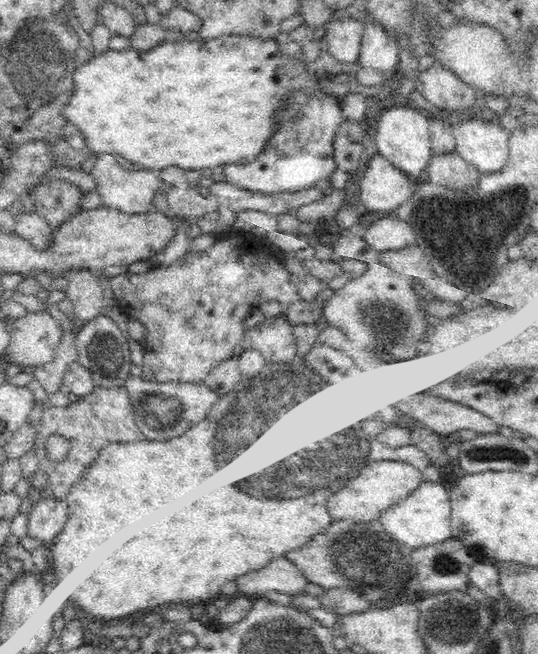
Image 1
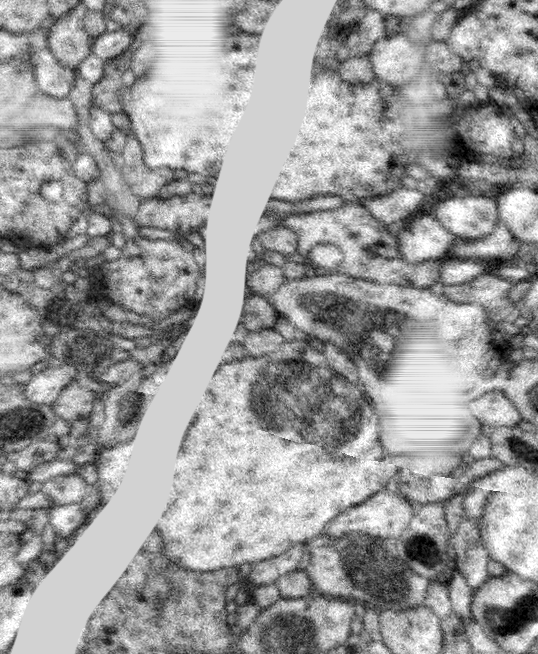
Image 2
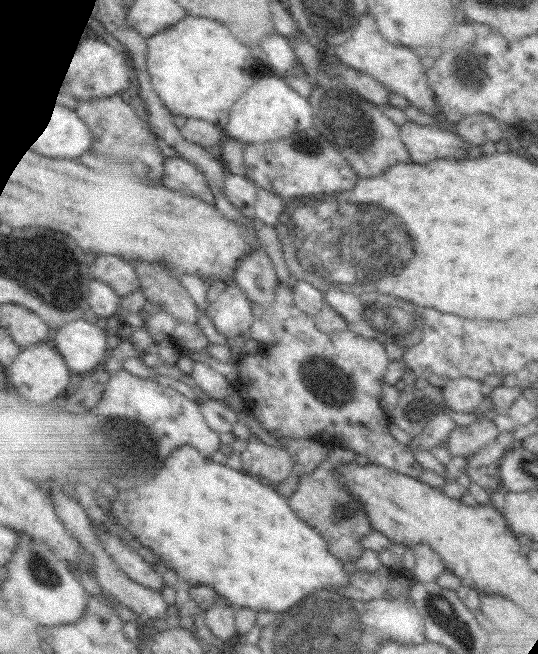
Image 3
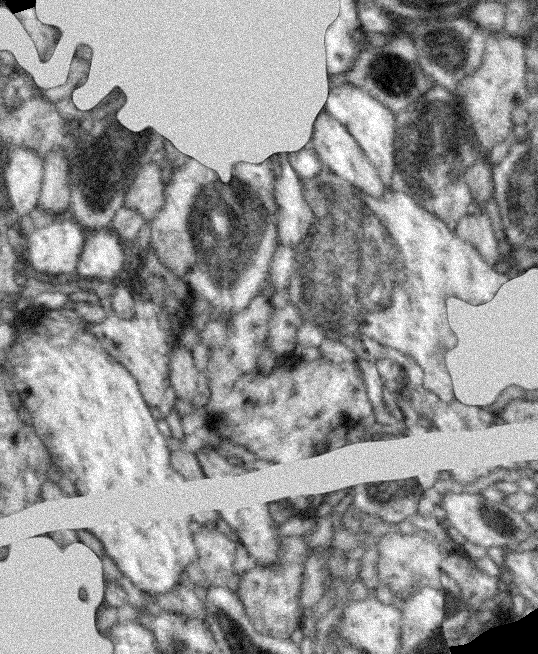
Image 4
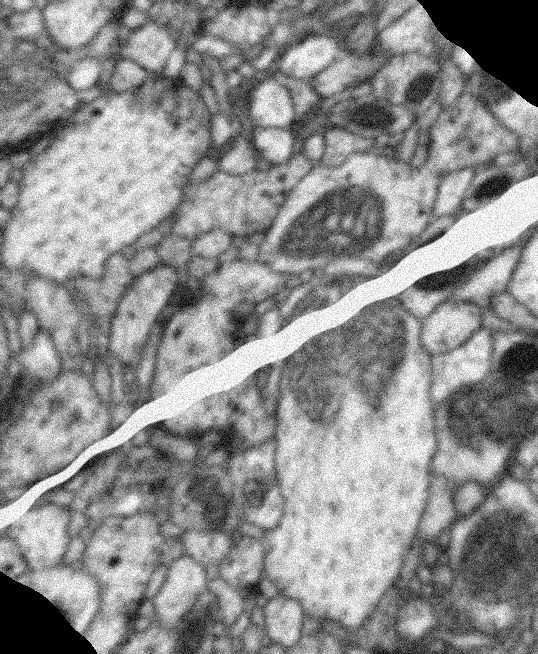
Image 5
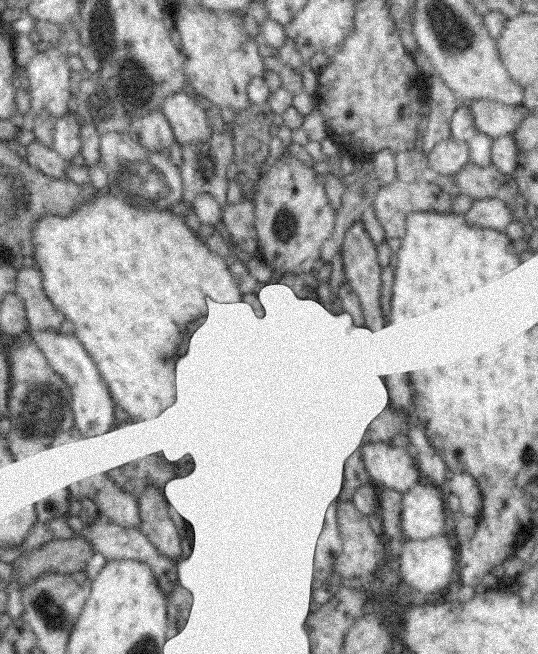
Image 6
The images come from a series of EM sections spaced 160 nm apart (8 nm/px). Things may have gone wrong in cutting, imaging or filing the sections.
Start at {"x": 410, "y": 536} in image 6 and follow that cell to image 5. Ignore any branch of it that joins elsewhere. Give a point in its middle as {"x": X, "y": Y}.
{"x": 271, "y": 104}

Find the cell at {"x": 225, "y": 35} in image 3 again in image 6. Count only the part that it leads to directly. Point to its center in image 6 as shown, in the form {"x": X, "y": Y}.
{"x": 117, "y": 645}

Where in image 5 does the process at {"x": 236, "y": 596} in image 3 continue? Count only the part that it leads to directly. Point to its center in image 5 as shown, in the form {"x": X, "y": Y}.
{"x": 110, "y": 171}

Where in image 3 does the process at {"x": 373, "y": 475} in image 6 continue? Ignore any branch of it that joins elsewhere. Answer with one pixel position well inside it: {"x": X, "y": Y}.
{"x": 82, "y": 344}

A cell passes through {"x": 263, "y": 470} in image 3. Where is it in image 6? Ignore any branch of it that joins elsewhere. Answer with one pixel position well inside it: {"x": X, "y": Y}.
{"x": 393, "y": 203}

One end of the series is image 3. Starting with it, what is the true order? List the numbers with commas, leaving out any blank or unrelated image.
3, 1, 4, 5, 2, 6

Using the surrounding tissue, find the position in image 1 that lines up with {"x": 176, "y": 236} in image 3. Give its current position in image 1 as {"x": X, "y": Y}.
{"x": 398, "y": 342}

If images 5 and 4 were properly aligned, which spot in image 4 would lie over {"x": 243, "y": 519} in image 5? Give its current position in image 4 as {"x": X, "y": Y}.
{"x": 413, "y": 399}

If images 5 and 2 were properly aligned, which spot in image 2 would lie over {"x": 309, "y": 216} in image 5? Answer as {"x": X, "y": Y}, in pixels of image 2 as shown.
{"x": 377, "y": 313}

